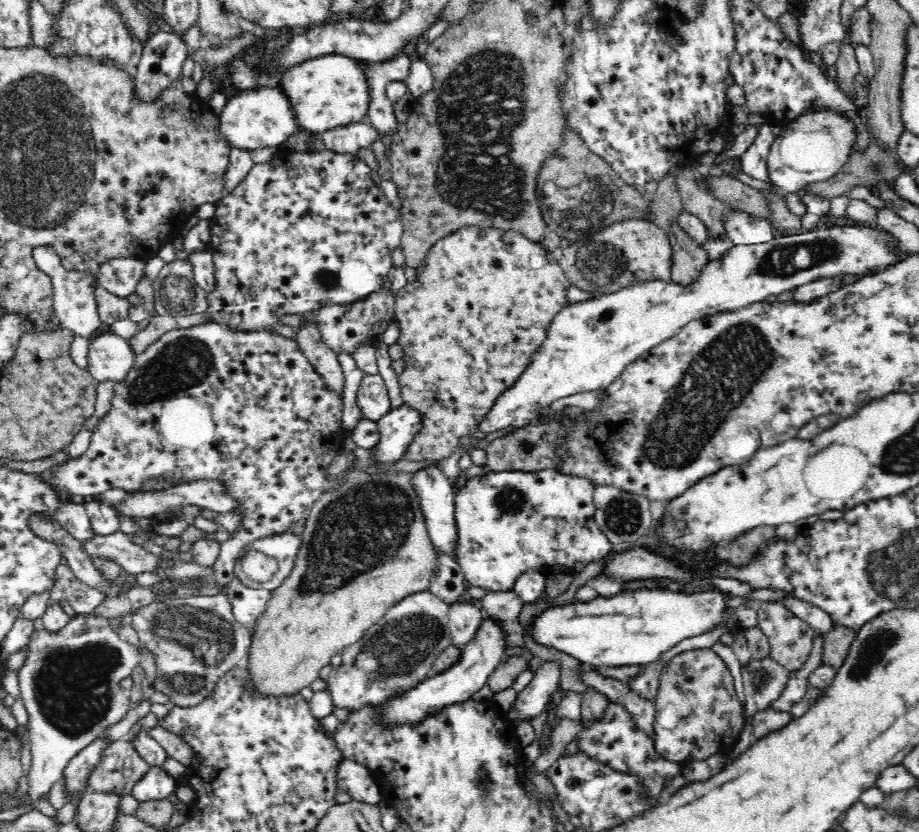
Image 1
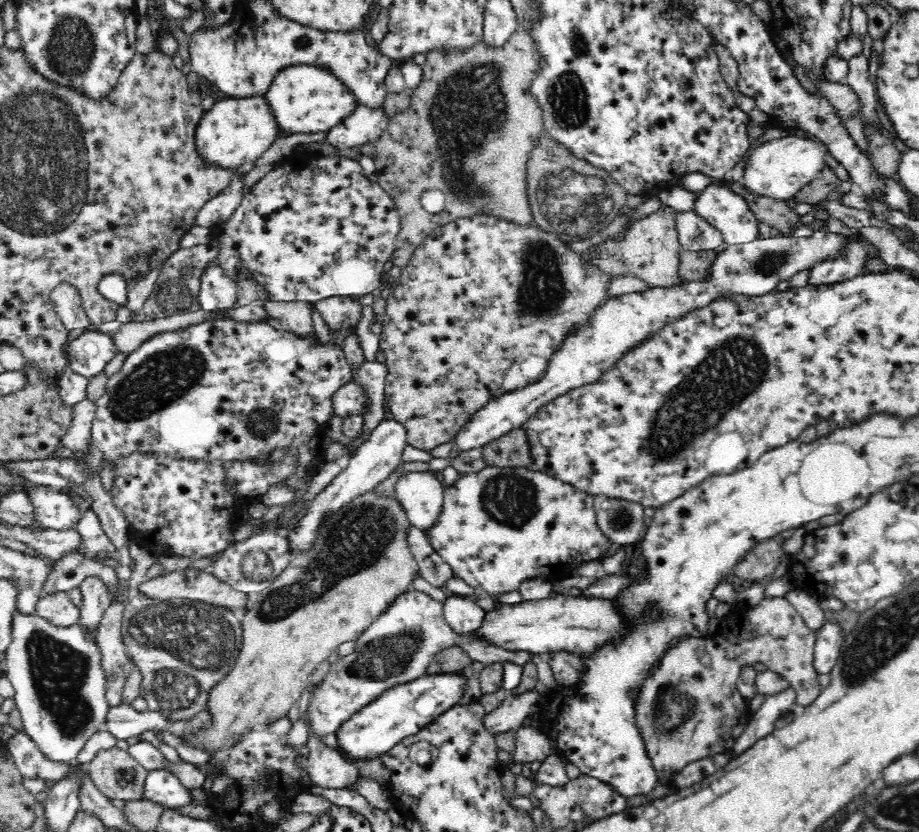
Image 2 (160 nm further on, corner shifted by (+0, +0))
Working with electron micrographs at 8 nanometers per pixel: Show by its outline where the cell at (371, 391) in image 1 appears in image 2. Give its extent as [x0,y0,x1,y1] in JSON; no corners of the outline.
[334,380,370,419]

